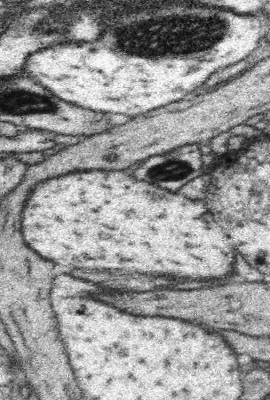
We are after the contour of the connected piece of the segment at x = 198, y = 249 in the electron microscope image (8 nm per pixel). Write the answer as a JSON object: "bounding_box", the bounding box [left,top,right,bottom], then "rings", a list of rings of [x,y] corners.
{"bounding_box":[21,170,236,279],"rings":[[[126,170],[75,171],[37,183],[21,211],[21,235],[29,248],[59,265],[171,275],[177,279],[221,279],[233,273],[236,251],[235,244],[202,200],[191,201],[180,192],[139,181]]]}

